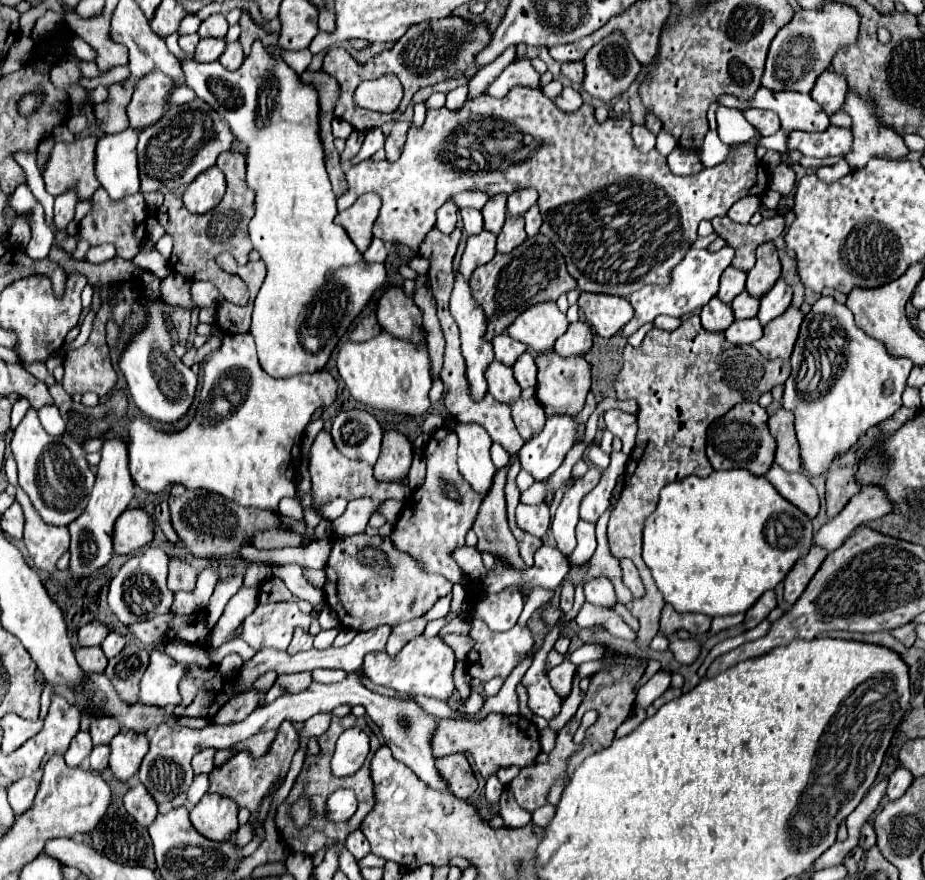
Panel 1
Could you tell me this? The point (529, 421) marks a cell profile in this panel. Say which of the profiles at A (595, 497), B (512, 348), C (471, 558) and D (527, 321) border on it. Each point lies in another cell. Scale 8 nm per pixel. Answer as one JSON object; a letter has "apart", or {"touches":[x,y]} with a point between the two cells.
{"A":"apart","B":"apart","C":"apart","D":"apart"}

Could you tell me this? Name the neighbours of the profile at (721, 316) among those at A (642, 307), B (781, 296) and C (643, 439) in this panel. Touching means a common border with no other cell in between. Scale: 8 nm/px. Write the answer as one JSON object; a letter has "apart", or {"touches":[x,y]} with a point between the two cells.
{"A":{"touches":[708,301]},"B":"apart","C":{"touches":[707,329]}}

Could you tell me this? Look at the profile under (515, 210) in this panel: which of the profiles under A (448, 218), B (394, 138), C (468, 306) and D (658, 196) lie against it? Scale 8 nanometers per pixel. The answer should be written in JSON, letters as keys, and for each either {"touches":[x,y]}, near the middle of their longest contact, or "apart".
{"A":"apart","B":"apart","C":"apart","D":{"touches":[526,188]}}

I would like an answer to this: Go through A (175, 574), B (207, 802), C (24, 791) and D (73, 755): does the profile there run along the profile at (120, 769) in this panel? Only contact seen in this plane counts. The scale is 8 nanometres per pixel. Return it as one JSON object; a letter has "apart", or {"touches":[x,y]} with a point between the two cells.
{"A":"apart","B":"apart","C":"apart","D":"apart"}

